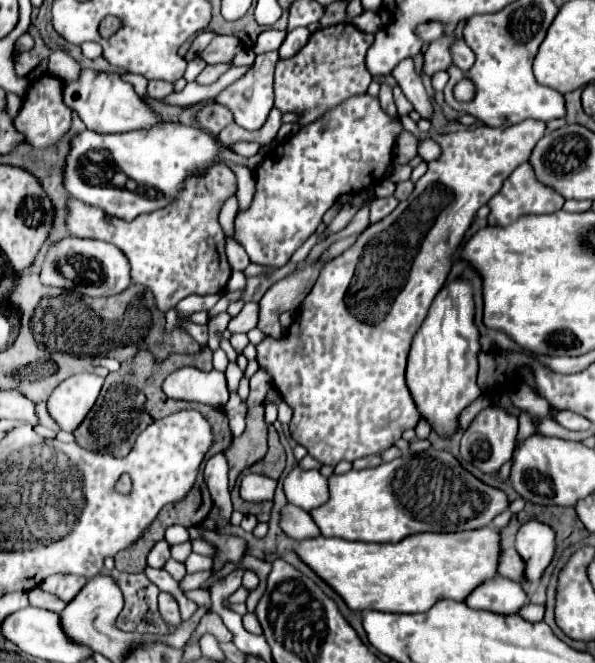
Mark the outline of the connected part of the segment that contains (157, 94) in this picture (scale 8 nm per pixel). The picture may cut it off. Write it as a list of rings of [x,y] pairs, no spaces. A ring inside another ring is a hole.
[[[151,80],[148,82],[147,92],[152,98],[162,99],[173,92],[173,84],[164,83],[161,80]]]

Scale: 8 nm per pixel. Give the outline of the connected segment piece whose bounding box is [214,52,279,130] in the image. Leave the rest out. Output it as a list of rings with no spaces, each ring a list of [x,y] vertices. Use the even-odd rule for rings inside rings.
[[[268,52],[268,54],[260,54],[256,56],[250,72],[246,72],[246,76],[242,76],[242,80],[236,80],[234,84],[230,84],[226,90],[222,90],[214,102],[226,106],[232,116],[234,116],[234,122],[246,130],[258,130],[264,126],[270,110],[272,110],[272,104],[274,104],[274,72],[276,62],[279,60],[279,54],[276,52]]]

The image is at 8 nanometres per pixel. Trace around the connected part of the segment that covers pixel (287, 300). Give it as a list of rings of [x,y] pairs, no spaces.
[[[314,260],[268,288],[268,292],[260,300],[260,322],[258,322],[258,328],[266,336],[280,336],[280,338],[284,336],[284,328],[280,326],[278,316],[286,310],[296,312],[300,308],[302,300],[308,296],[310,288],[316,284],[316,278],[322,266],[324,262]]]

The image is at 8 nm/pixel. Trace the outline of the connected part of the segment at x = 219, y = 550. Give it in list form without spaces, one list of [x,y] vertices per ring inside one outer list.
[[[202,526],[204,530],[204,540],[212,542],[216,546],[216,558],[214,558],[214,568],[222,568],[226,560],[240,560],[246,550],[246,542],[242,542],[238,536],[220,536],[218,532],[210,532]]]

